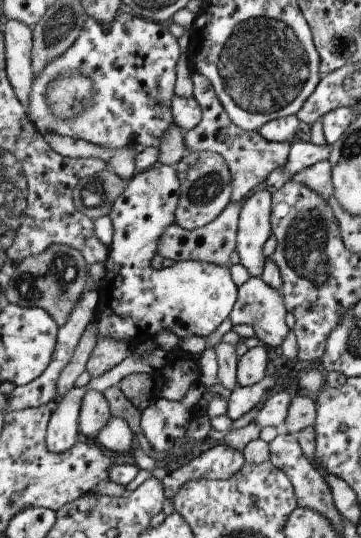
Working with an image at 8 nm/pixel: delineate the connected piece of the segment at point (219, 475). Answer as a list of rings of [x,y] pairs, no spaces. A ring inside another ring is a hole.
[[[223,442],[200,453],[186,464],[175,468],[159,481],[166,499],[172,499],[186,480],[222,480],[242,467],[243,455]]]

